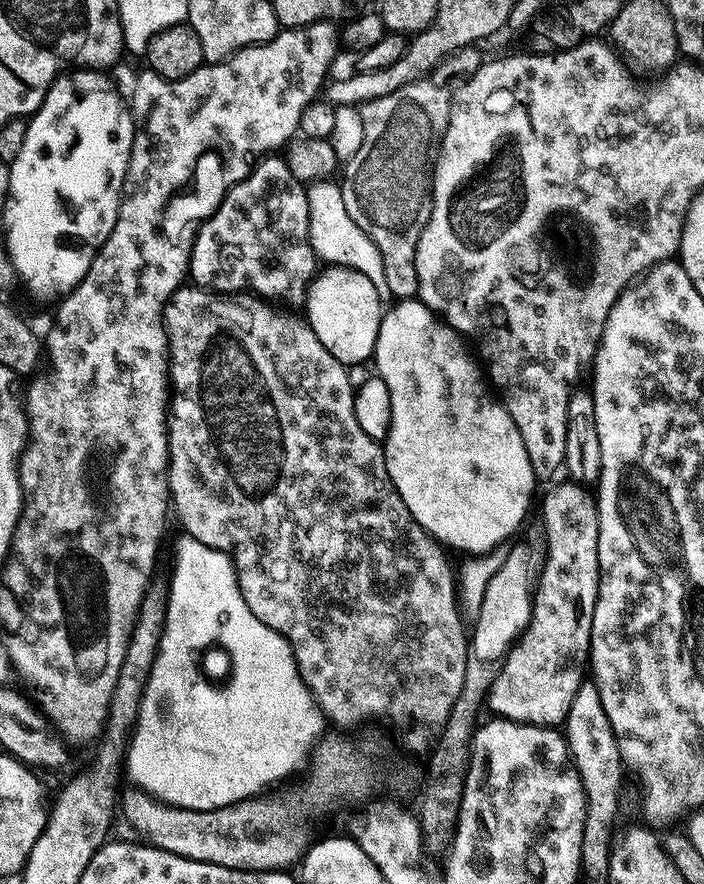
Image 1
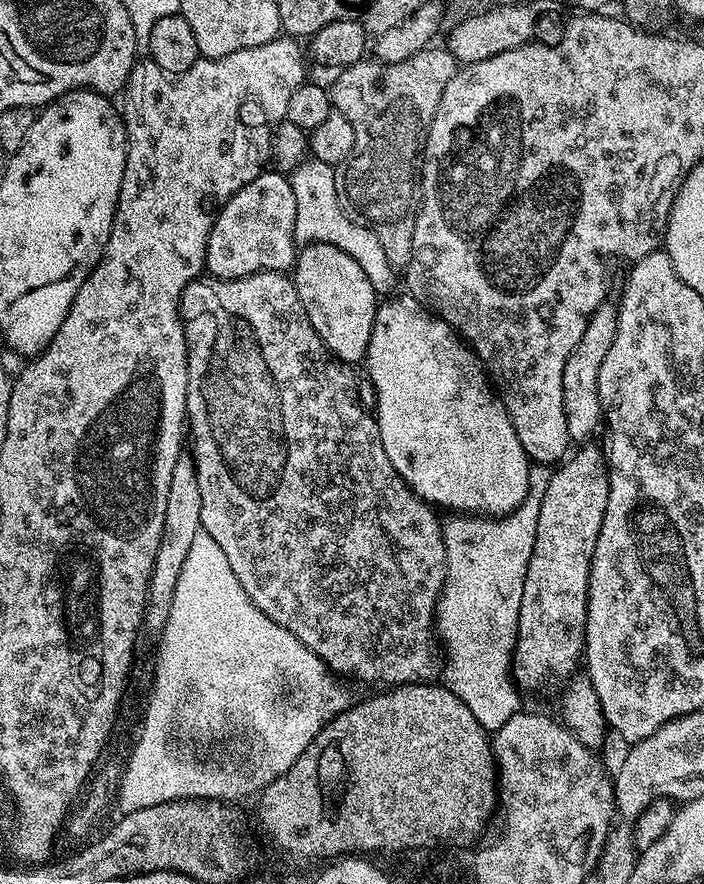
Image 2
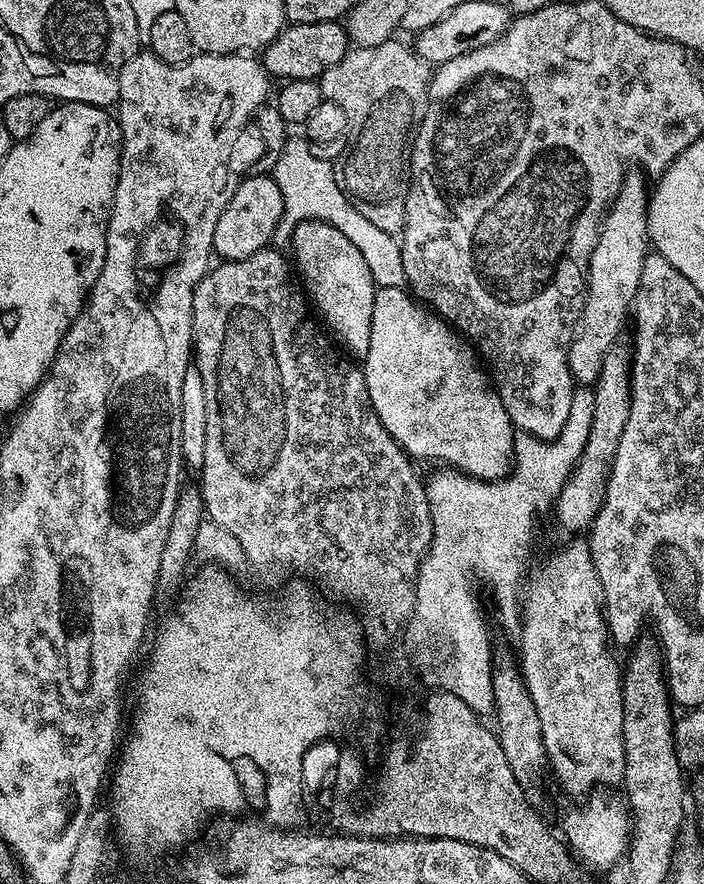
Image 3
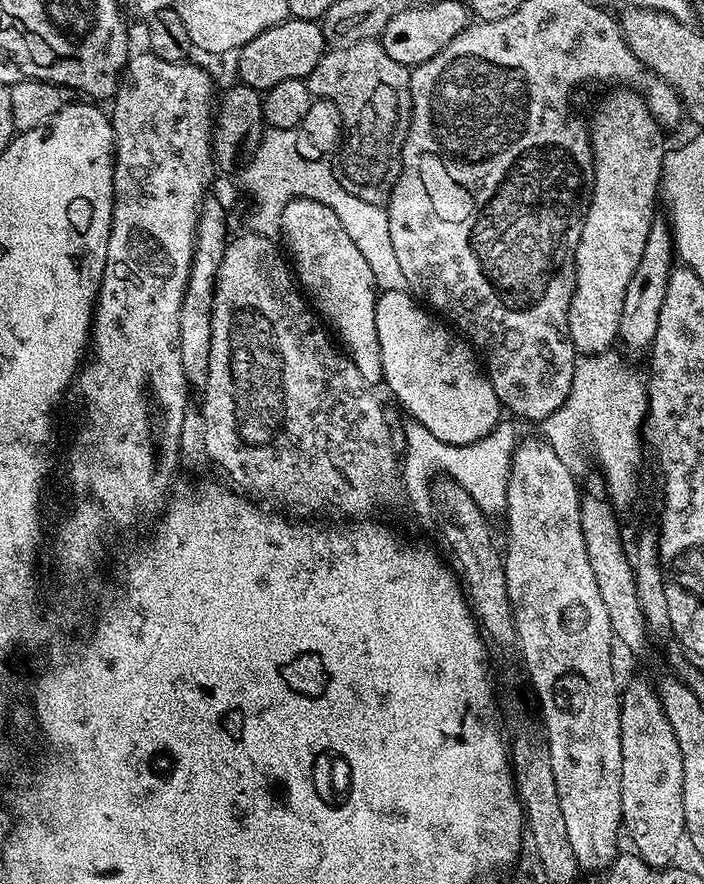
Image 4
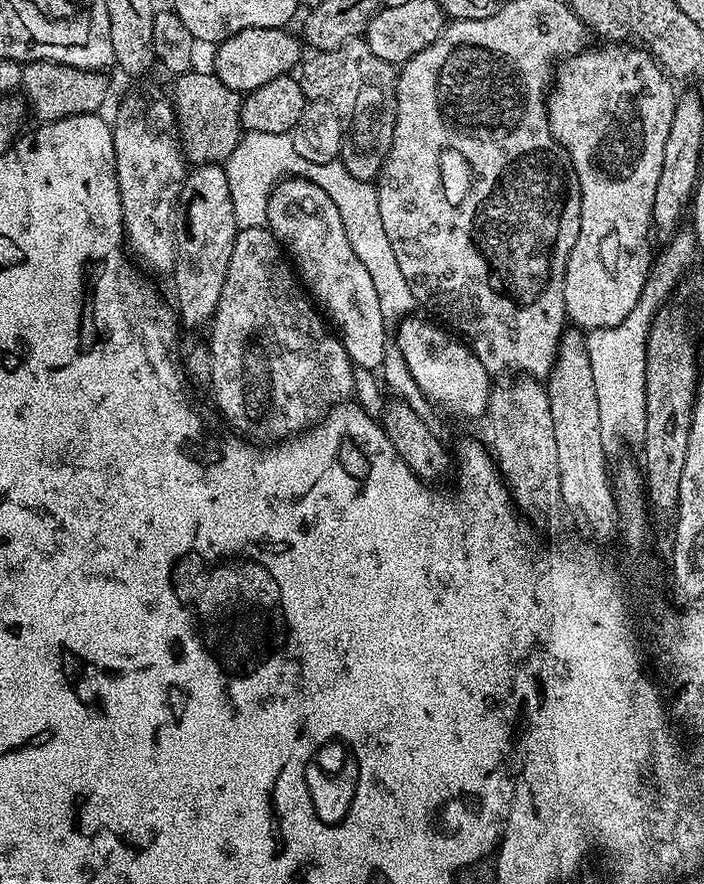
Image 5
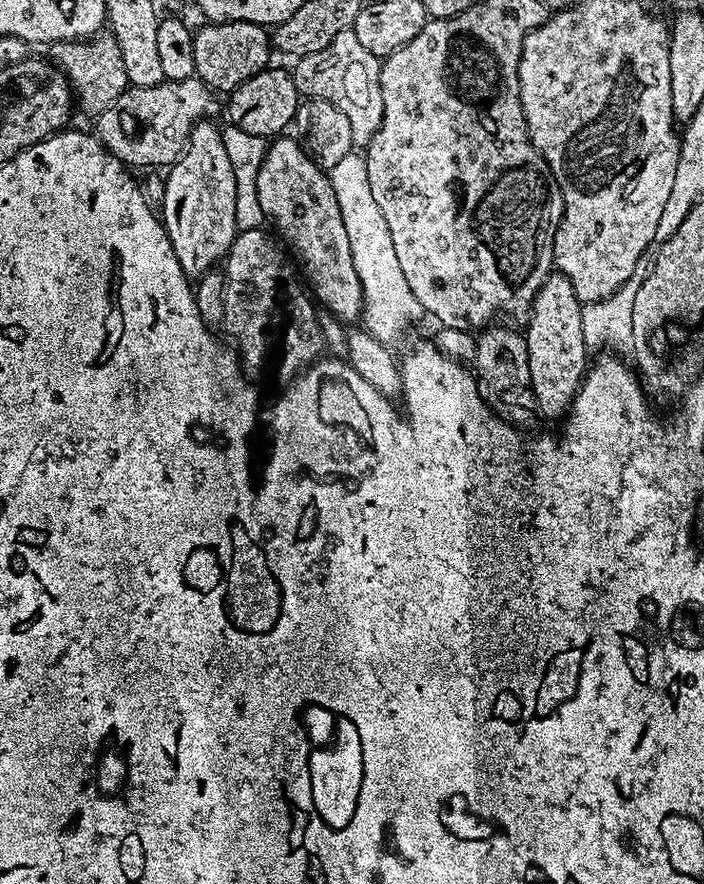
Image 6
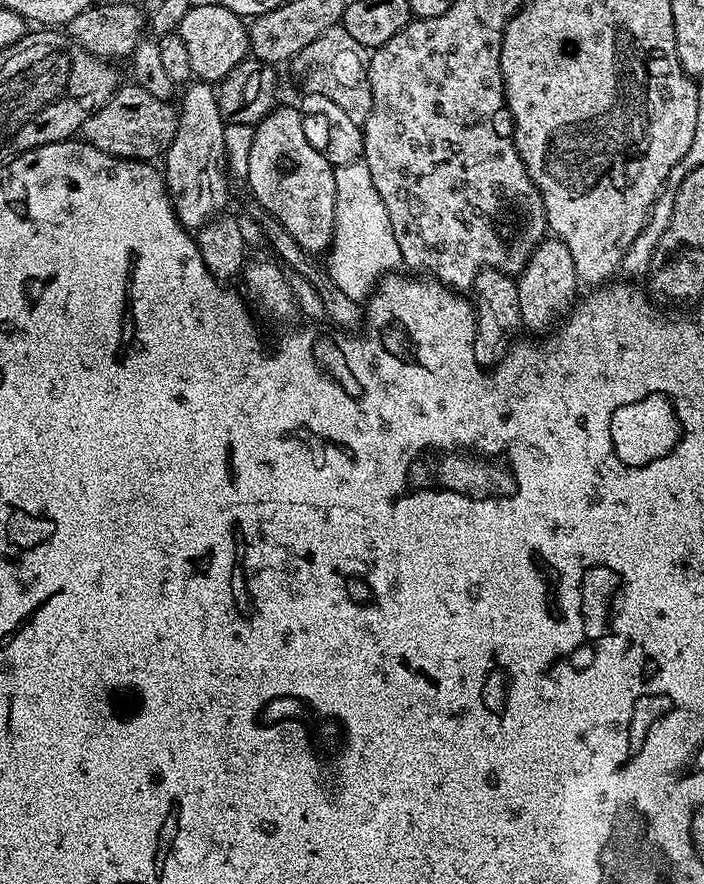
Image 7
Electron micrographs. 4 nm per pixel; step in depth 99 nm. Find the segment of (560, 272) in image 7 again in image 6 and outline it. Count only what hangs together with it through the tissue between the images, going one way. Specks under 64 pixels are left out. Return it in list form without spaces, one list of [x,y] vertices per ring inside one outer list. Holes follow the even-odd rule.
[[[553,271],[538,290],[532,303],[532,311],[527,313],[528,329],[522,335],[528,347],[528,365],[535,407],[544,416],[563,417],[571,409],[572,400],[584,373],[590,366],[590,349],[582,338],[582,301],[574,294],[570,278]]]

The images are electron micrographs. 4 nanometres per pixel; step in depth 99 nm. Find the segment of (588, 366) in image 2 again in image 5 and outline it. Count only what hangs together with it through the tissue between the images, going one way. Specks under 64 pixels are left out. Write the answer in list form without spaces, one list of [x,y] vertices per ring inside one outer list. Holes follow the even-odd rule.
[[[604,46],[608,48],[585,47],[584,51],[560,61],[554,72],[554,83],[546,96],[548,106],[548,125],[554,138],[566,150],[580,187],[580,225],[574,246],[568,251],[568,261],[564,271],[564,314],[575,327],[581,330],[609,328],[634,308],[642,294],[643,284],[647,281],[650,267],[648,244],[652,230],[652,211],[654,210],[654,190],[658,190],[658,178],[662,178],[662,153],[666,150],[666,134],[670,134],[670,122],[674,118],[677,93],[672,92],[673,81],[660,69],[660,63],[639,46]]]

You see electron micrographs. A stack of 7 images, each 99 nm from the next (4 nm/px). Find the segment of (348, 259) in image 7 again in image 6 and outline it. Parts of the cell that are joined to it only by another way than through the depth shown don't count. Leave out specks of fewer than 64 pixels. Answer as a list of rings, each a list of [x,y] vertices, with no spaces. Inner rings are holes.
[[[348,152],[338,166],[330,169],[330,179],[334,186],[334,198],[338,198],[338,206],[342,210],[342,226],[346,226],[346,234],[350,237],[354,270],[361,283],[361,296],[364,299],[362,328],[373,335],[381,346],[388,346],[403,334],[411,320],[421,316],[422,309],[398,266],[386,218],[370,190],[370,174],[366,174],[364,156],[358,152]]]

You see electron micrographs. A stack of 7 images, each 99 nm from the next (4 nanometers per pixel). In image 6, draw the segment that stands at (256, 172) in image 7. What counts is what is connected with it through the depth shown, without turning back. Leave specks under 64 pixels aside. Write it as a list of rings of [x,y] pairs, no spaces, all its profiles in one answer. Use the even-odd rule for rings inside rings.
[[[281,135],[265,147],[256,179],[258,202],[270,224],[272,220],[273,226],[280,231],[279,239],[290,252],[292,247],[291,255],[294,260],[296,255],[295,263],[303,279],[304,276],[308,279],[311,295],[338,319],[359,321],[364,299],[350,254],[350,237],[346,234],[346,226],[342,226],[342,210],[338,198],[334,198],[334,186],[329,173],[312,161],[299,139],[289,136]]]

